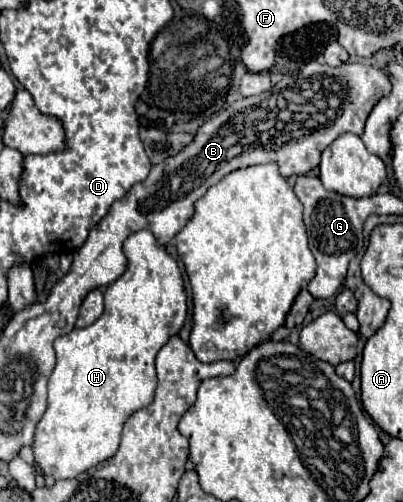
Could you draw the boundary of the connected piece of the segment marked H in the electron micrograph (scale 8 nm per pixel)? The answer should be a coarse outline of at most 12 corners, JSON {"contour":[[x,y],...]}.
{"contour":[[149,230],[105,312],[55,340],[33,454],[47,476],[109,460],[187,318]]}

